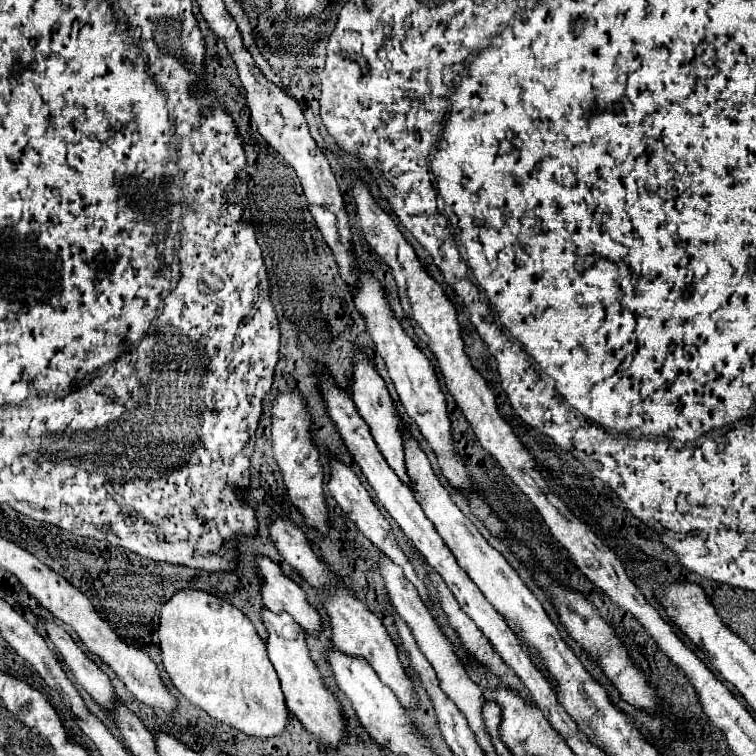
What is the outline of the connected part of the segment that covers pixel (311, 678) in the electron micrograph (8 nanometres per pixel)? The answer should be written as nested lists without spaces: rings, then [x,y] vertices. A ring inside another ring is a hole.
[[[269,608],[261,610],[261,622],[267,628],[267,652],[269,658],[277,670],[277,676],[281,680],[281,690],[285,694],[287,708],[301,720],[301,724],[325,746],[335,746],[343,734],[343,710],[341,702],[337,700],[335,694],[331,694],[309,658],[309,650],[305,644],[305,634],[297,622],[293,622],[291,614],[273,614]]]

